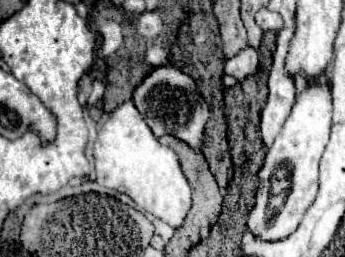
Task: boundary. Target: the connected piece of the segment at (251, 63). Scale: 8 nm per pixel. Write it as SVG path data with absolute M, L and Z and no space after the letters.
M244 48L240 54L236 54L234 58L226 60L226 68L224 72L234 76L238 82L242 82L246 76L256 74L258 70L258 52L254 48Z

